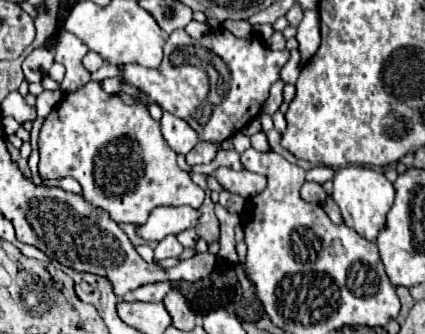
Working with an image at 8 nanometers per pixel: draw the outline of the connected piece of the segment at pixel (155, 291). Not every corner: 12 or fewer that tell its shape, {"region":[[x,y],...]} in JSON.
{"region":[[171,282],[145,284],[133,290],[141,302],[163,302]]}

